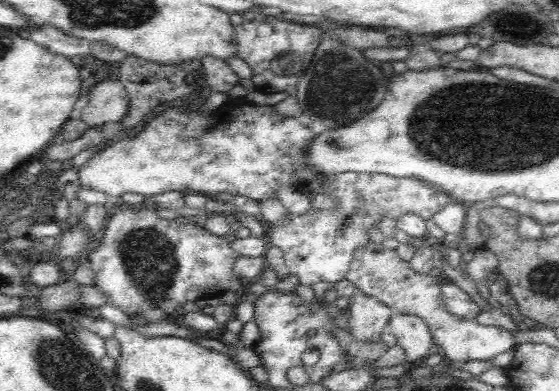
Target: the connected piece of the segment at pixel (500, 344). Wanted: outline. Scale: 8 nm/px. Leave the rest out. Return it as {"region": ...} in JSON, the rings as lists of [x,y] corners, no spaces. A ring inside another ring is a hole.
{"region":[[[374,243],[357,250],[352,258],[349,270],[345,272],[345,280],[362,294],[376,298],[395,312],[414,314],[425,321],[433,335],[436,349],[446,359],[446,365],[460,366],[467,362],[487,361],[498,354],[509,352],[517,341],[514,335],[502,327],[479,325],[477,322],[453,317],[441,299],[441,278],[438,274],[417,274],[410,264],[404,262],[396,251],[387,250]]]}

